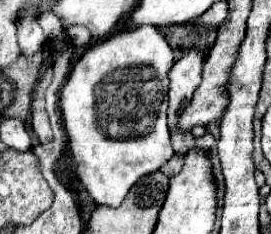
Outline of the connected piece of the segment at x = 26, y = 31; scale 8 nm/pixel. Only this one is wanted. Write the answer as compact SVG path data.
M20 16L16 22L18 28L18 46L22 50L24 56L32 56L36 54L42 44L44 44L44 34L42 28L38 26L34 16Z

